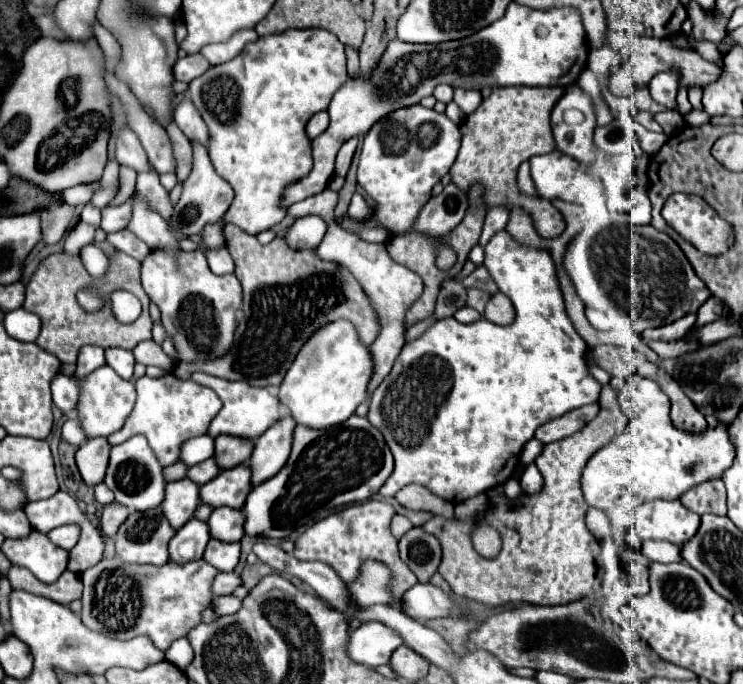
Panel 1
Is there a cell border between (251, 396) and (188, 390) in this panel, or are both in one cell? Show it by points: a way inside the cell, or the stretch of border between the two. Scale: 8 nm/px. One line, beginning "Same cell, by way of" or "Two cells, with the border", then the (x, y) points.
Two cells, with the border (191, 378), (193, 381), (205, 387), (210, 387), (215, 391), (223, 404), (223, 408), (209, 425), (207, 434)

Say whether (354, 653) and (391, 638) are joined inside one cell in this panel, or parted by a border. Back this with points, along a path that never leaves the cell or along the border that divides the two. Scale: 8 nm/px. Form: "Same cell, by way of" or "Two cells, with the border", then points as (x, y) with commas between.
Same cell, by way of (373, 648)

